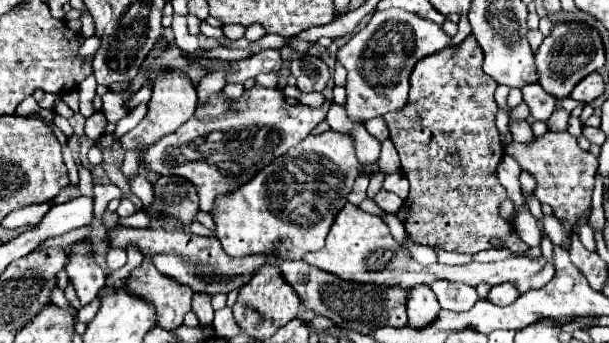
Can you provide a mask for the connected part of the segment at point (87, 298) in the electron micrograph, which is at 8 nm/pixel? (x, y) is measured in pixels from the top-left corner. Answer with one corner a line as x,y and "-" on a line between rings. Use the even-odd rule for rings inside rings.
77,241
71,249
73,255
71,261
65,265
65,271
75,285
79,301
83,305
89,305
97,297
99,289
105,285
105,273
89,255
89,243

